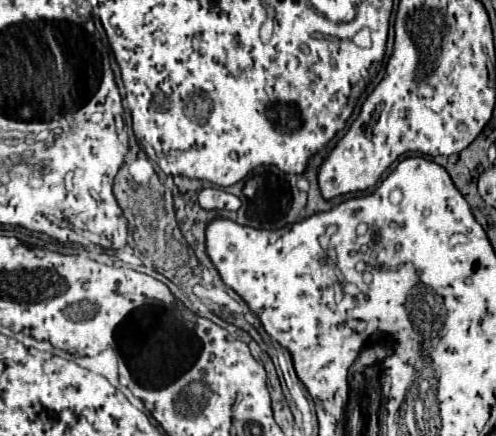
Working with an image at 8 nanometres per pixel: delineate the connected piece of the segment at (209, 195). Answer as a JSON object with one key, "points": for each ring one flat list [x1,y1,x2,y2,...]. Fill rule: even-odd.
{"points":[[202,189,198,195,198,201,204,209,228,209,228,211,238,211,240,209,240,199,234,197,232,193,224,189]]}

